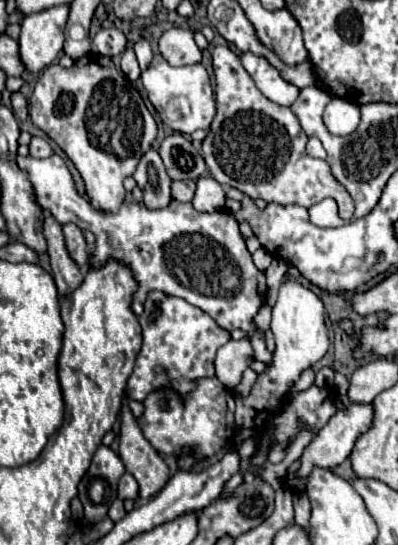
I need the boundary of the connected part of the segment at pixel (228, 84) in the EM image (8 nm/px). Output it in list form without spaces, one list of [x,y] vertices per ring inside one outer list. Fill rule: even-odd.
[[[217,46],[213,50],[213,70],[217,116],[207,138],[203,140],[203,158],[213,178],[219,184],[241,190],[253,200],[263,198],[267,204],[299,204],[311,208],[323,198],[333,198],[339,206],[339,216],[343,220],[351,220],[355,212],[353,198],[331,174],[325,160],[317,160],[307,154],[307,134],[303,134],[303,128],[299,126],[299,120],[291,108],[271,102],[255,86],[239,56],[229,46]],[[279,136],[297,138],[281,140]]]

